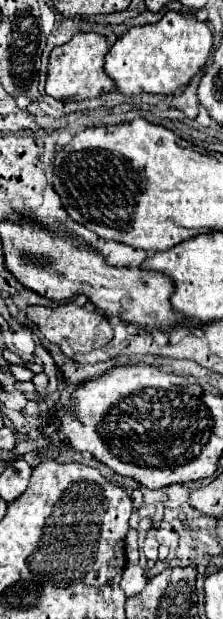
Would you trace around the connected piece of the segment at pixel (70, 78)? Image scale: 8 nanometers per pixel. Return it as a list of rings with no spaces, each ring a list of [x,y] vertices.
[[[78,33],[68,43],[56,47],[50,53],[50,63],[46,73],[46,93],[54,99],[82,101],[112,91],[114,81],[104,71],[104,57],[108,51],[110,47],[106,43],[106,37],[100,33]]]

